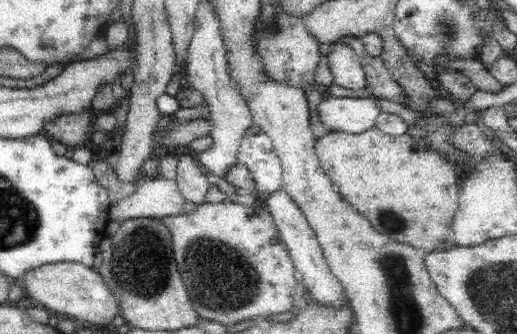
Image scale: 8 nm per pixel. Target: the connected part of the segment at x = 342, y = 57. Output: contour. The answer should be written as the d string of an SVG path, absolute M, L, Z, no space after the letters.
M333 44L327 55L327 66L332 72L334 83L349 90L366 88L366 76L359 56L351 46Z

